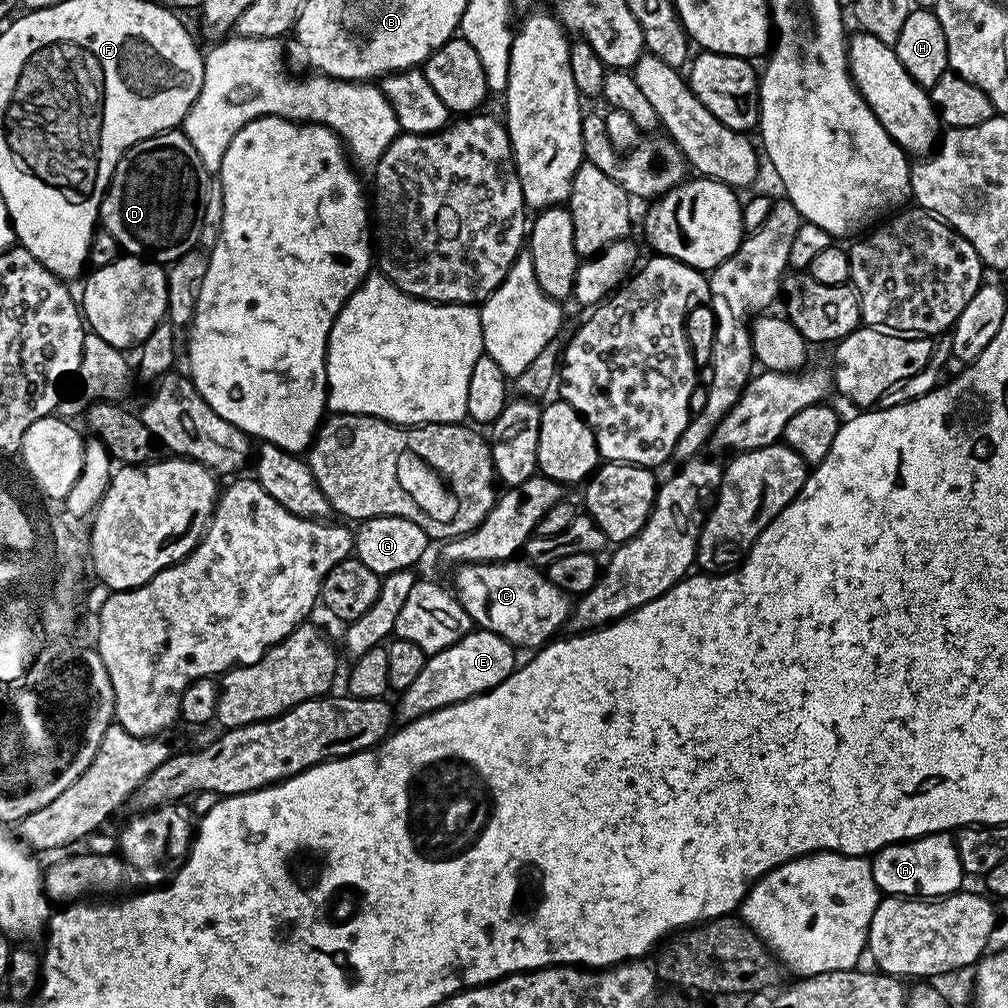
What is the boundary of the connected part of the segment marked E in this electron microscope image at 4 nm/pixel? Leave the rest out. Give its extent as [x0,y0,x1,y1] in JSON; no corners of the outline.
[398,630,518,722]

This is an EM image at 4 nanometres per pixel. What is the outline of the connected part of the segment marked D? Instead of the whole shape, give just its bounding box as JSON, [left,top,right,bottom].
[99,130,207,266]

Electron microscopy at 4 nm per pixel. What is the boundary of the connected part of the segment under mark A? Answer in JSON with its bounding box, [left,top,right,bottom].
[870,832,966,898]

